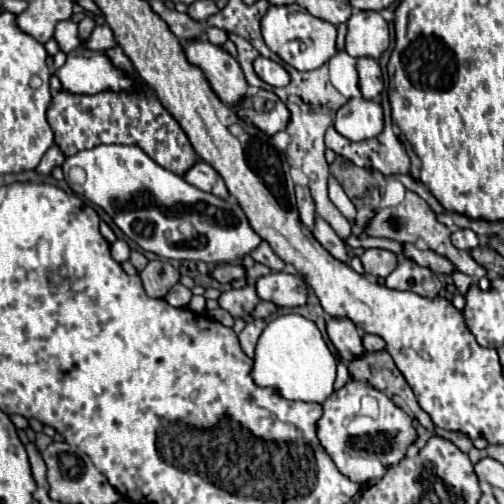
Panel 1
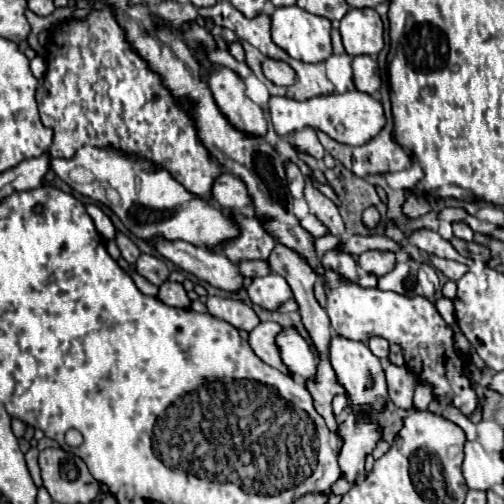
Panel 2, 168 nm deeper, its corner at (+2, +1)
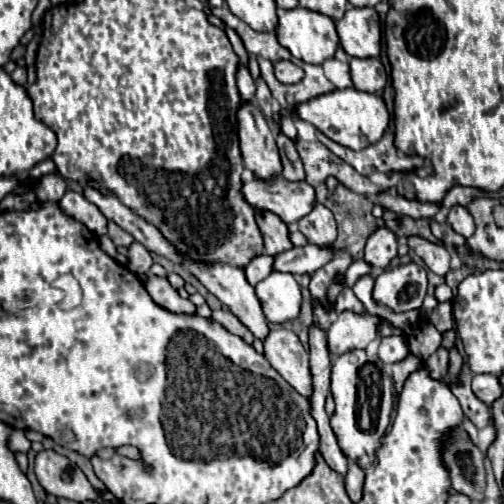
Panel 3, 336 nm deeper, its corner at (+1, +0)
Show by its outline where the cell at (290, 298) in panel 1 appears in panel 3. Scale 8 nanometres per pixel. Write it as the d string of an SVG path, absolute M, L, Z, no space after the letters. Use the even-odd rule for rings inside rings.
M271 272L255 286L255 292L269 322L285 324L299 316L301 288L293 274Z

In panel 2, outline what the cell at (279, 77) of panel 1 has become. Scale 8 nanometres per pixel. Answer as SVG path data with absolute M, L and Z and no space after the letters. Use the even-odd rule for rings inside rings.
M264 59L262 71L274 85L286 85L288 87L294 83L294 77L296 77L292 67L288 67L284 61L276 61L276 59Z

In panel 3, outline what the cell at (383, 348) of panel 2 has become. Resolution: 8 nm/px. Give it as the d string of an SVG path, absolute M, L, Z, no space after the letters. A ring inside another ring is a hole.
M389 336L389 338L381 338L381 346L379 346L379 358L385 364L393 364L393 362L401 362L409 356L409 344L405 336Z

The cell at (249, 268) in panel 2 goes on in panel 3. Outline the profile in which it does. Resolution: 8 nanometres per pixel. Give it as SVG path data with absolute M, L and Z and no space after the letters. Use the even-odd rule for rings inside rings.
M307 244L303 248L293 248L281 252L275 258L275 270L291 272L291 274L313 274L317 268L325 266L337 252L333 248L319 248Z

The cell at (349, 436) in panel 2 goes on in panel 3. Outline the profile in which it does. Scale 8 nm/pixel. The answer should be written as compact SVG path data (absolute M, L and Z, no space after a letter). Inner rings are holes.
M349 462L349 472L345 476L345 490L351 498L351 502L359 502L361 500L361 494L363 494L363 470L355 464L355 462Z

